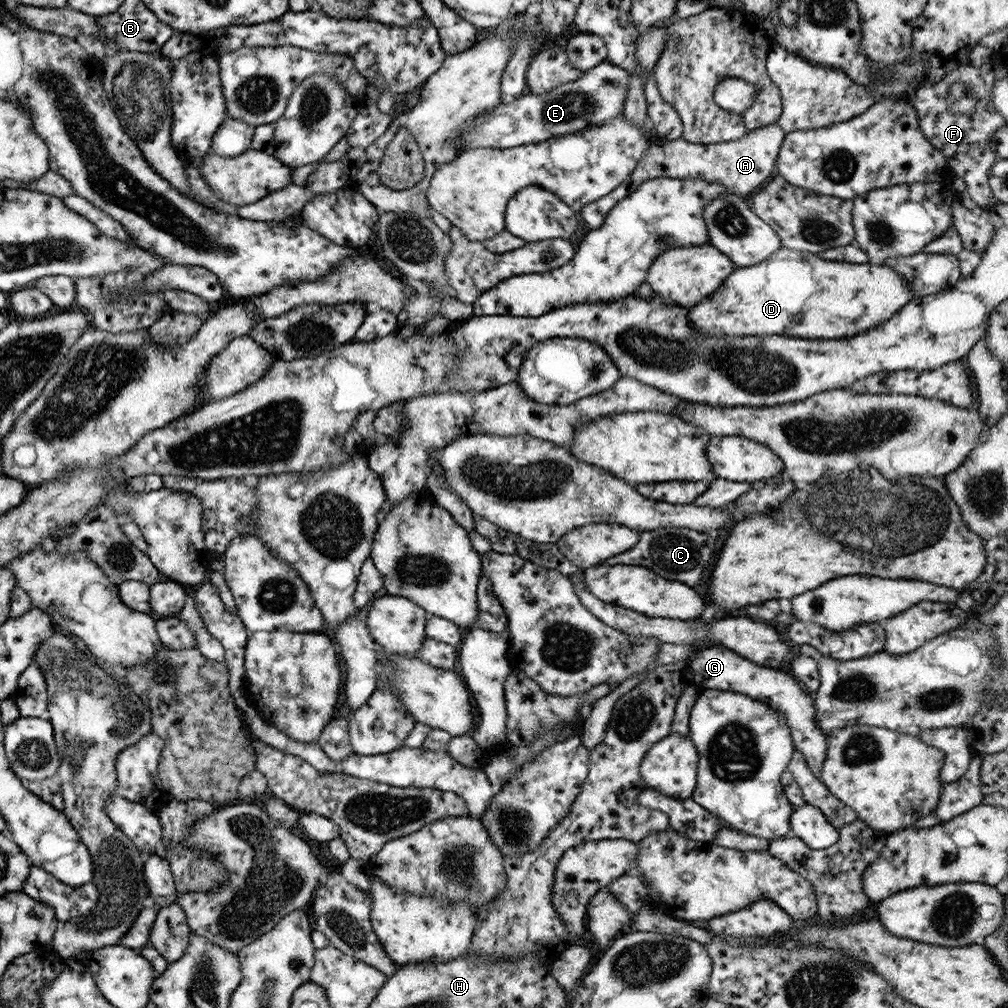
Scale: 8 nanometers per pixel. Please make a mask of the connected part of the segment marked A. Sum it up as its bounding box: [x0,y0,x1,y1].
[581,123,784,228]

